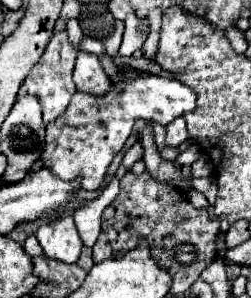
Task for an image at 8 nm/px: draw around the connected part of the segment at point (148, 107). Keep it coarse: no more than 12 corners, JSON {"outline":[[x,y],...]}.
{"outline":[[178,79],[74,93],[48,123],[42,161],[82,189],[102,185],[136,119],[166,127],[196,109]]}

